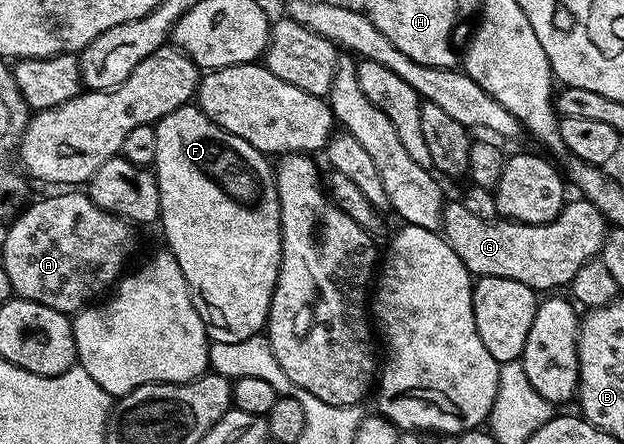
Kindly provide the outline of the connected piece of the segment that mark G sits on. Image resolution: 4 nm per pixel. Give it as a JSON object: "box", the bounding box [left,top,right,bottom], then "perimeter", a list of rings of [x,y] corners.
{"box":[440,197,607,293],"perimeter":[[[584,197],[566,202],[561,212],[549,223],[514,223],[512,219],[484,219],[475,217],[475,213],[467,210],[467,205],[460,201],[446,202],[441,214],[440,234],[455,249],[459,261],[474,277],[511,277],[511,281],[520,281],[527,285],[532,291],[538,293],[553,293],[556,287],[568,288],[570,281],[587,265],[592,259],[598,258],[602,245],[605,244],[607,224],[605,218],[595,209],[595,205],[588,203]]]}

